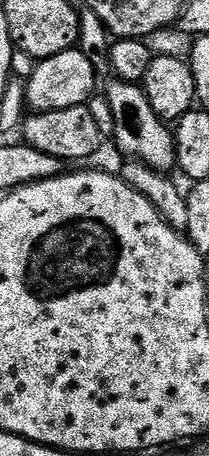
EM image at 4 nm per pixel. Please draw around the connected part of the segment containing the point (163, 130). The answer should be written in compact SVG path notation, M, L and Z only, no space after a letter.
M116 78L110 79L110 81L106 88L104 85L103 94L107 98L107 102L111 102L111 114L115 118L115 130L111 137L112 143L117 143L118 150L123 154L122 157L141 160L156 172L172 173L177 167L177 151L173 141L174 129L166 121L161 120L159 114L155 114L155 109L151 106L141 84L128 84L126 80Z

